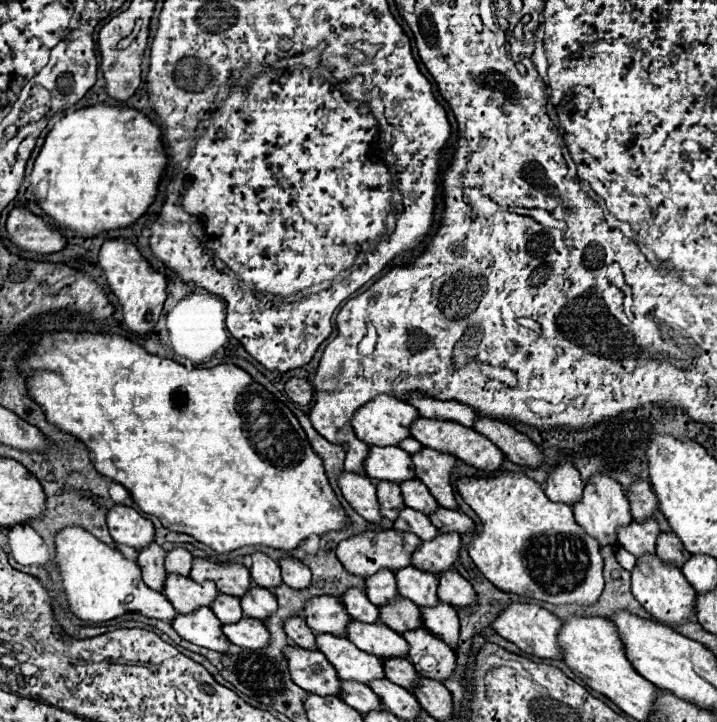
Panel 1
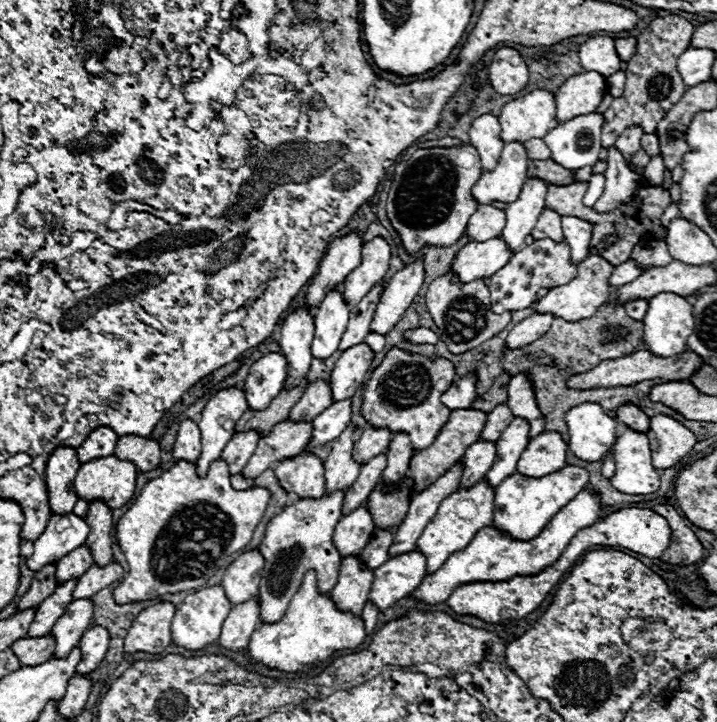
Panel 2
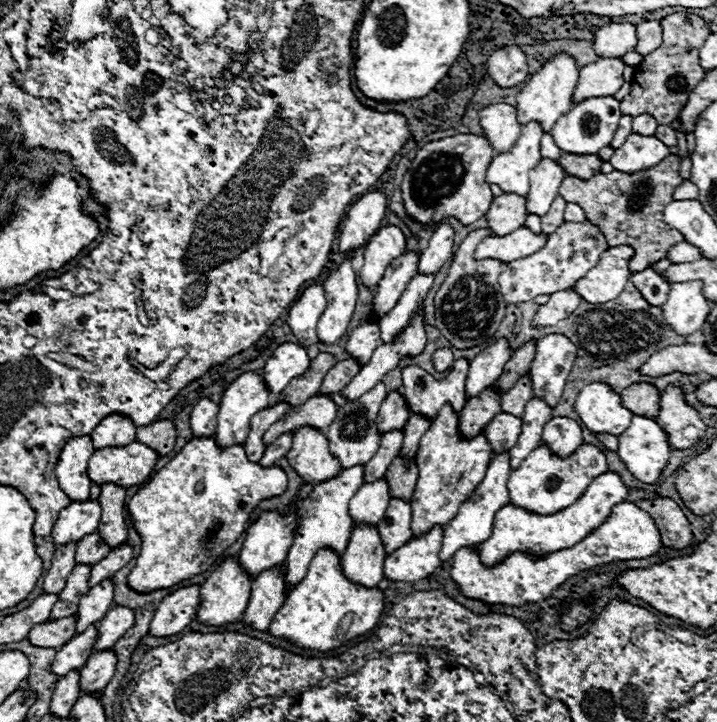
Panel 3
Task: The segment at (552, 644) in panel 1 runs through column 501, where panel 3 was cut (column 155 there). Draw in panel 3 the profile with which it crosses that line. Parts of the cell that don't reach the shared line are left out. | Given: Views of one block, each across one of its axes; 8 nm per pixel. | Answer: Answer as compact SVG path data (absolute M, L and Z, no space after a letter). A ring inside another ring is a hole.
M192 584L168 594L150 624L152 636L172 636L182 632L194 618L200 606L200 586Z

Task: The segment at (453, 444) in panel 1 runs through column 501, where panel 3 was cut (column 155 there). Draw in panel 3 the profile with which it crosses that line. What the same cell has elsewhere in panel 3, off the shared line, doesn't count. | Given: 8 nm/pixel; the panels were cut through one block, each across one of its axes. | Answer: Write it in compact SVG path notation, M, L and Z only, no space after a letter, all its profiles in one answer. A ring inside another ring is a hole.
M142 442L108 446L96 450L88 462L88 476L96 484L114 482L118 486L142 484L154 470L158 452Z

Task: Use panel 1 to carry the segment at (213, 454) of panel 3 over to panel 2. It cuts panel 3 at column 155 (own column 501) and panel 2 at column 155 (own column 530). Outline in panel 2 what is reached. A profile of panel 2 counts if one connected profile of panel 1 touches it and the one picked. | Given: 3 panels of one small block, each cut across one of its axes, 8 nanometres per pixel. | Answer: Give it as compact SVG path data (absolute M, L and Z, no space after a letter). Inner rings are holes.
M216 460L210 464L210 472L204 478L196 476L196 466L178 462L170 470L166 470L160 478L146 482L142 492L136 496L132 506L124 512L124 516L116 524L116 542L124 552L130 572L120 582L120 586L112 592L118 604L130 604L140 600L158 598L164 594L176 594L184 590L192 590L204 586L216 570L226 568L228 556L242 550L250 538L260 518L264 516L270 492L264 488L248 488L234 490L230 486L228 464Z

